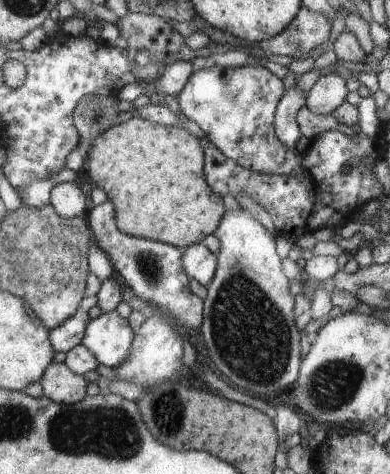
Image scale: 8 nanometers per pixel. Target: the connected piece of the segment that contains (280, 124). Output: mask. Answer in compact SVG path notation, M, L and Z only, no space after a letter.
M293 86L289 91L285 91L276 107L275 133L277 139L289 149L296 149L297 142L302 137L296 115L305 106L305 97L307 94L305 95L303 91L297 91L297 87Z

